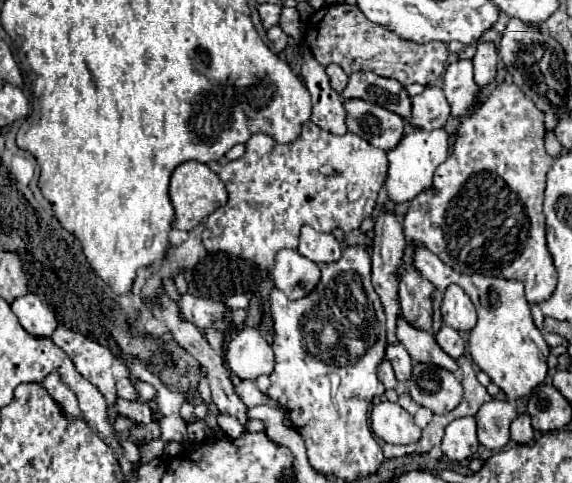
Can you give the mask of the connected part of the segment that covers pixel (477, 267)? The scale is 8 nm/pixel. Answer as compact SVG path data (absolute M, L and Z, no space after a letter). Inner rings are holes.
M456 60L452 62L444 76L444 94L452 108L452 116L460 120L460 128L456 134L454 150L434 172L432 188L418 194L408 208L404 218L404 258L402 266L396 270L396 278L400 278L414 264L416 246L426 246L432 254L436 254L446 266L454 268L460 274L482 274L482 276L500 276L508 280L518 280L526 288L526 300L530 304L540 304L548 300L556 290L556 268L552 264L550 252L546 248L544 236L544 186L546 172L552 168L554 158L544 150L544 112L540 112L532 100L524 96L524 92L512 82L498 84L488 98L482 102L480 88L474 82L472 62ZM428 204L428 214L420 212L420 206Z

